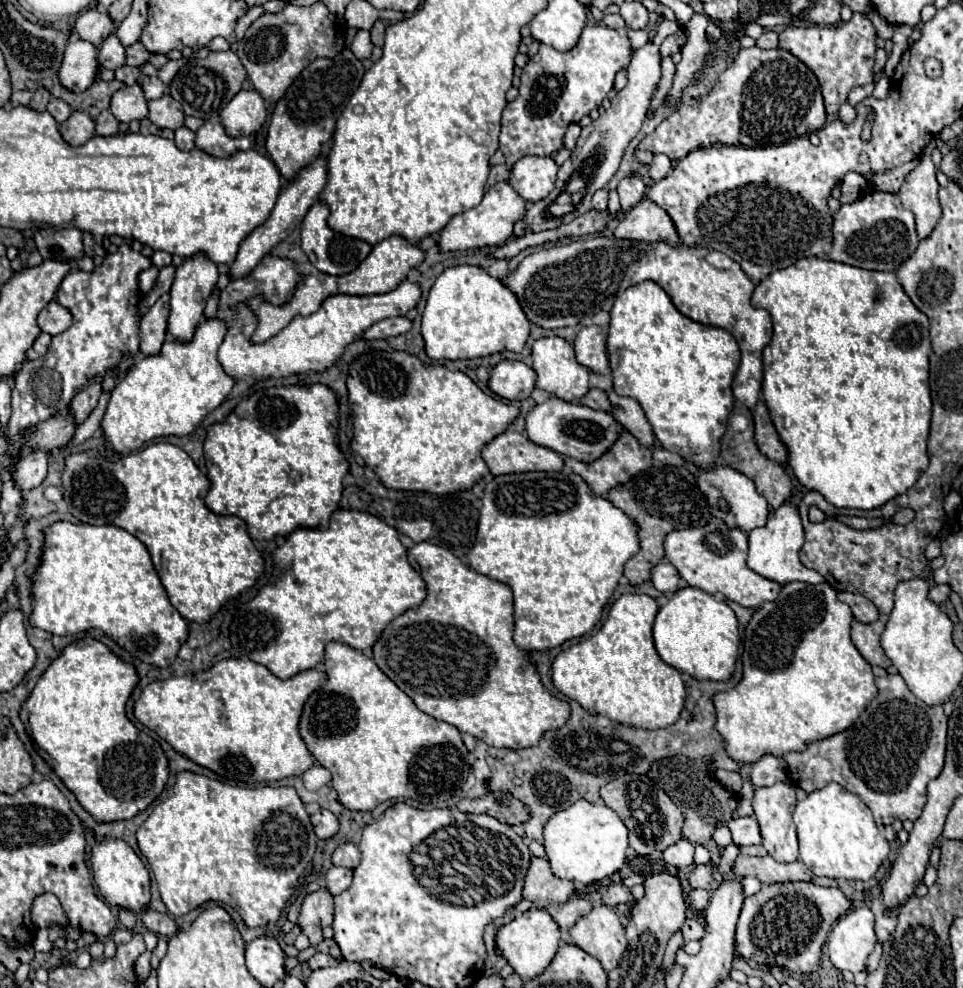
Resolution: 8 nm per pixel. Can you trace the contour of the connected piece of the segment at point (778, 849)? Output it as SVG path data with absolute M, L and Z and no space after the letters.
M776 782L772 786L756 788L754 792L754 816L760 824L762 832L762 846L768 850L768 854L780 862L794 862L798 860L798 838L796 838L796 826L792 822L796 806L796 786L786 782Z

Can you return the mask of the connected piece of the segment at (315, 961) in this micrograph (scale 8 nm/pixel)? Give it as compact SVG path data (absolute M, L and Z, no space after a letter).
M314 954L310 960L308 960L308 964L310 964L310 968L312 970L316 970L316 968L324 968L324 966L332 966L332 964L336 964L336 960L332 958L332 956L328 956L328 954Z

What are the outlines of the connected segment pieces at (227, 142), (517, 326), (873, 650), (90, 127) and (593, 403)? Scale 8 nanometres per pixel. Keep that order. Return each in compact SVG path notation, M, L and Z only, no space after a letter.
M206 122L198 132L196 132L196 146L210 156L220 156L220 158L230 158L240 150L250 148L250 138L240 136L234 138L230 136L220 122Z
M454 266L444 270L430 288L422 312L424 350L430 360L464 360L496 352L522 352L530 332L516 296L478 266Z
M856 618L852 620L852 640L858 648L858 652L872 664L872 666L882 666L888 668L892 662L884 654L880 646L880 634L884 632L884 624L880 620L872 624L862 624Z
M72 112L72 116L60 124L60 132L68 144L84 144L94 136L94 120L88 112Z
M592 388L592 392L582 400L582 404L594 408L594 410L604 410L604 412L610 412L612 410L612 404L608 400L608 394L600 388Z

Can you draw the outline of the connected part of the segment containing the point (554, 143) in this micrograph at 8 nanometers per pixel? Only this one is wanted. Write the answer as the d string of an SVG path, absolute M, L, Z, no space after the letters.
M594 24L594 26L586 26L578 44L562 54L556 52L552 46L540 44L540 50L528 60L528 64L522 70L522 84L520 84L520 94L514 102L508 102L508 106L502 112L502 132L500 132L500 150L504 152L506 158L506 166L512 168L520 158L528 156L552 156L556 150L562 148L564 144L564 134L566 128L572 122L580 122L582 116L590 114L592 110L596 110L602 100L608 96L608 92L614 86L614 76L620 68L628 66L628 60L632 56L632 48L626 36L622 36L620 32L602 26L602 24Z

